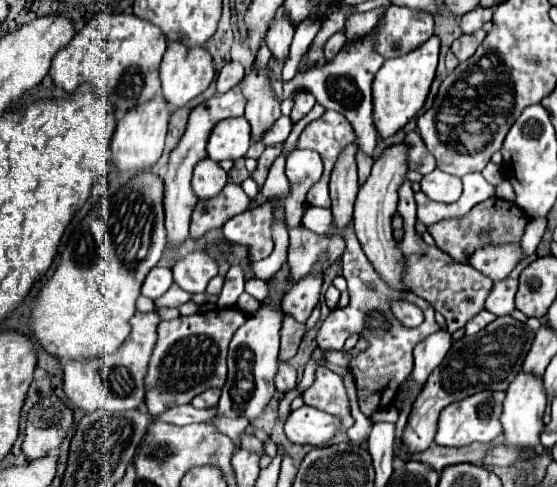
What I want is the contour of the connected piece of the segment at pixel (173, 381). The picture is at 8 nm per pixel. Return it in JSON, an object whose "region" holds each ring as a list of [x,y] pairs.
{"region":[[[235,307],[195,313],[159,323],[159,339],[153,347],[145,375],[145,405],[151,415],[161,415],[171,407],[189,403],[209,387],[223,387],[227,379],[227,347],[233,333],[245,323],[245,313]]]}

